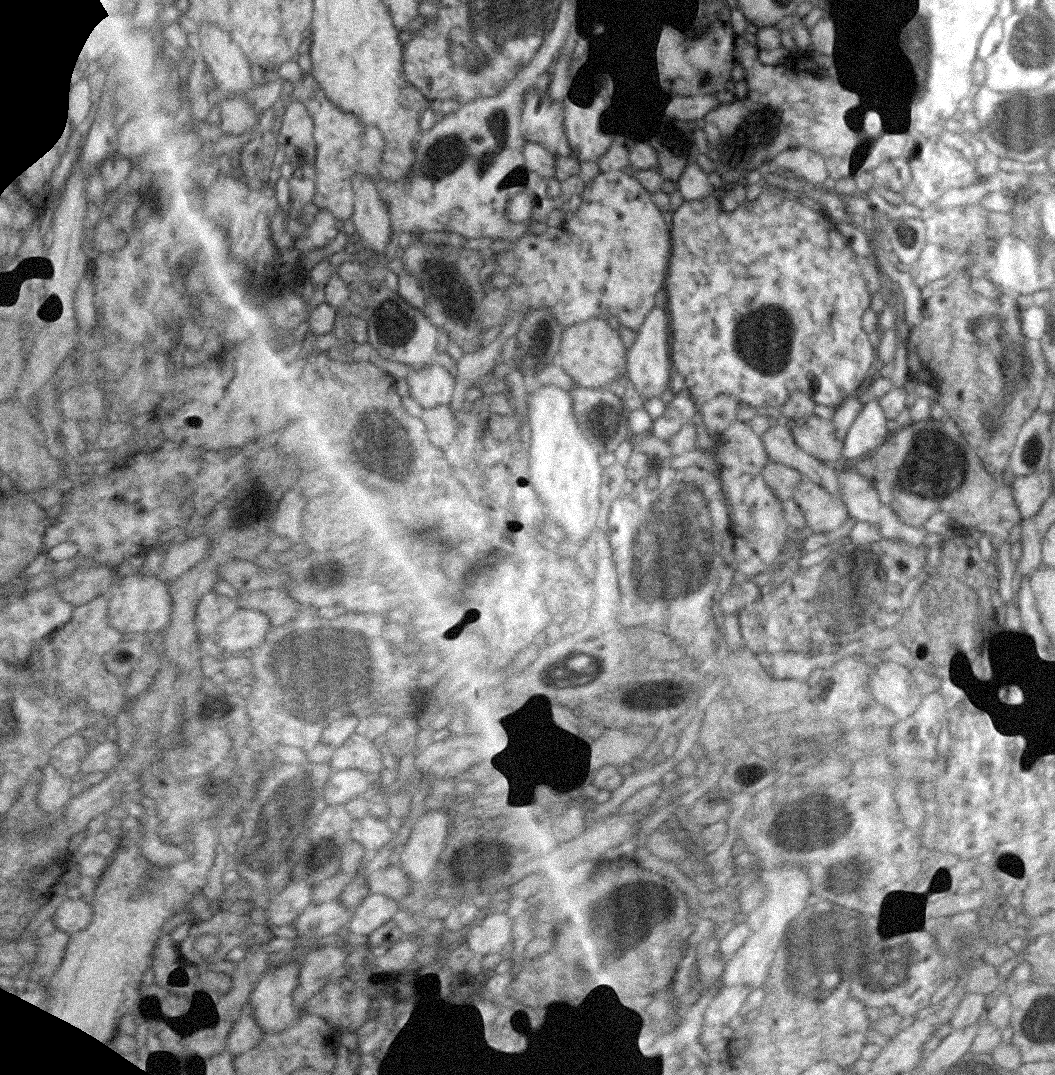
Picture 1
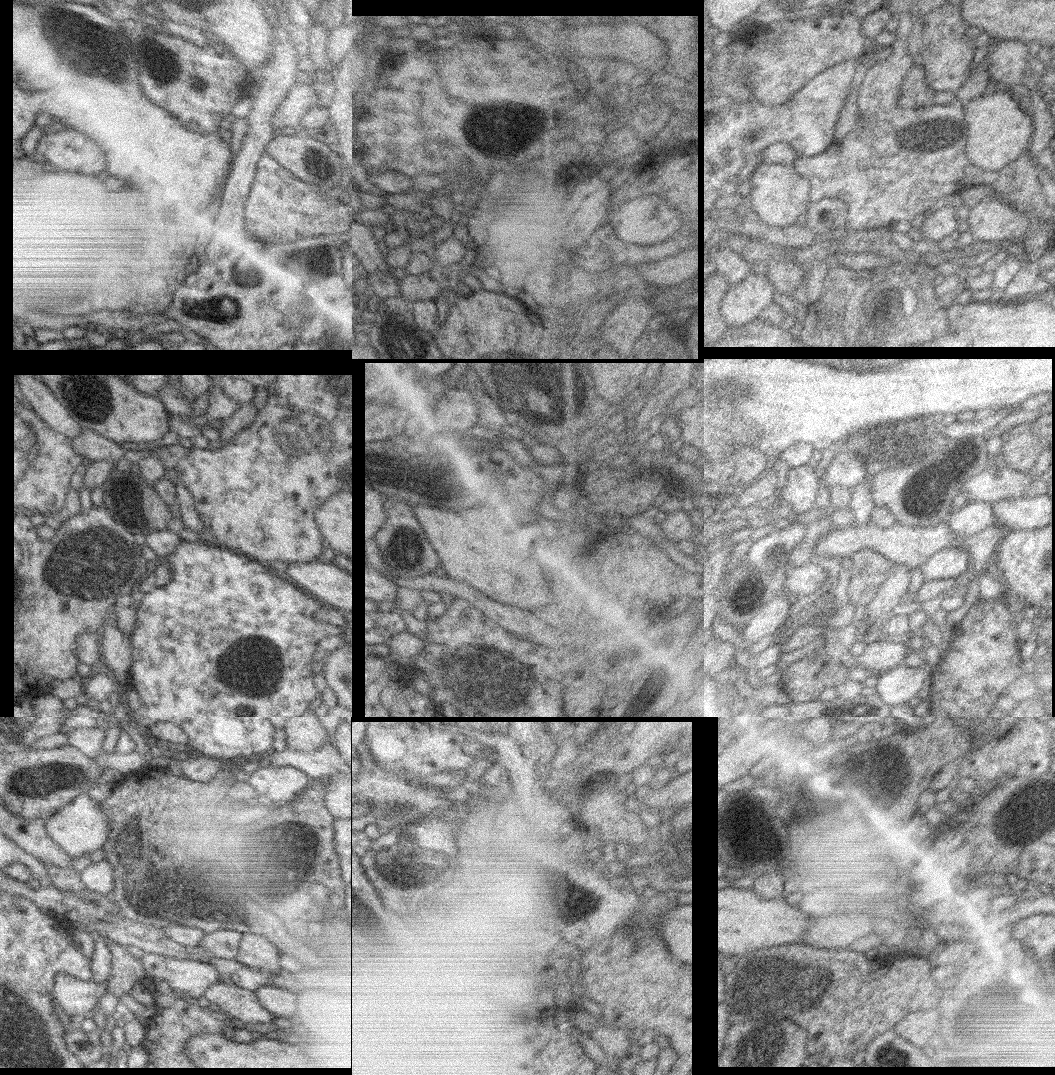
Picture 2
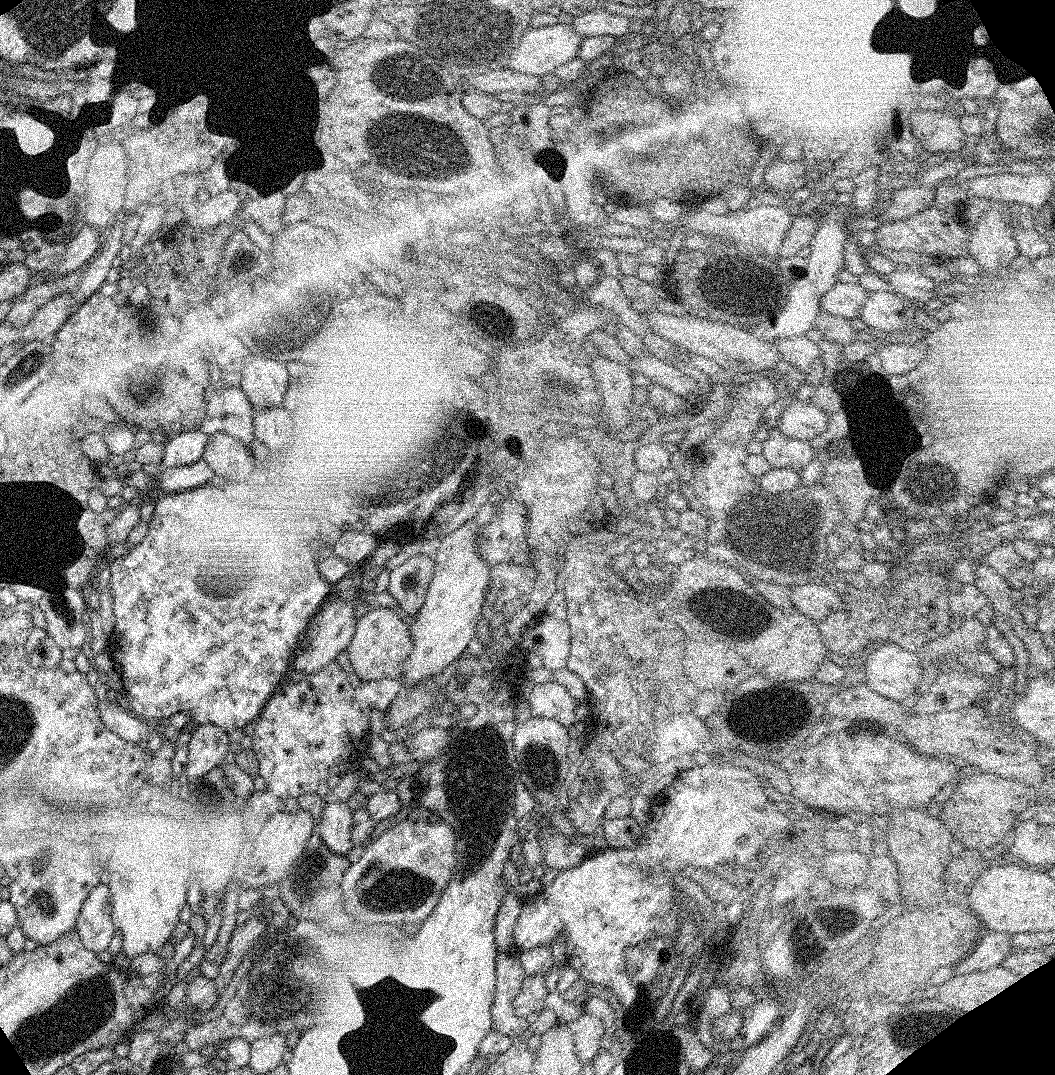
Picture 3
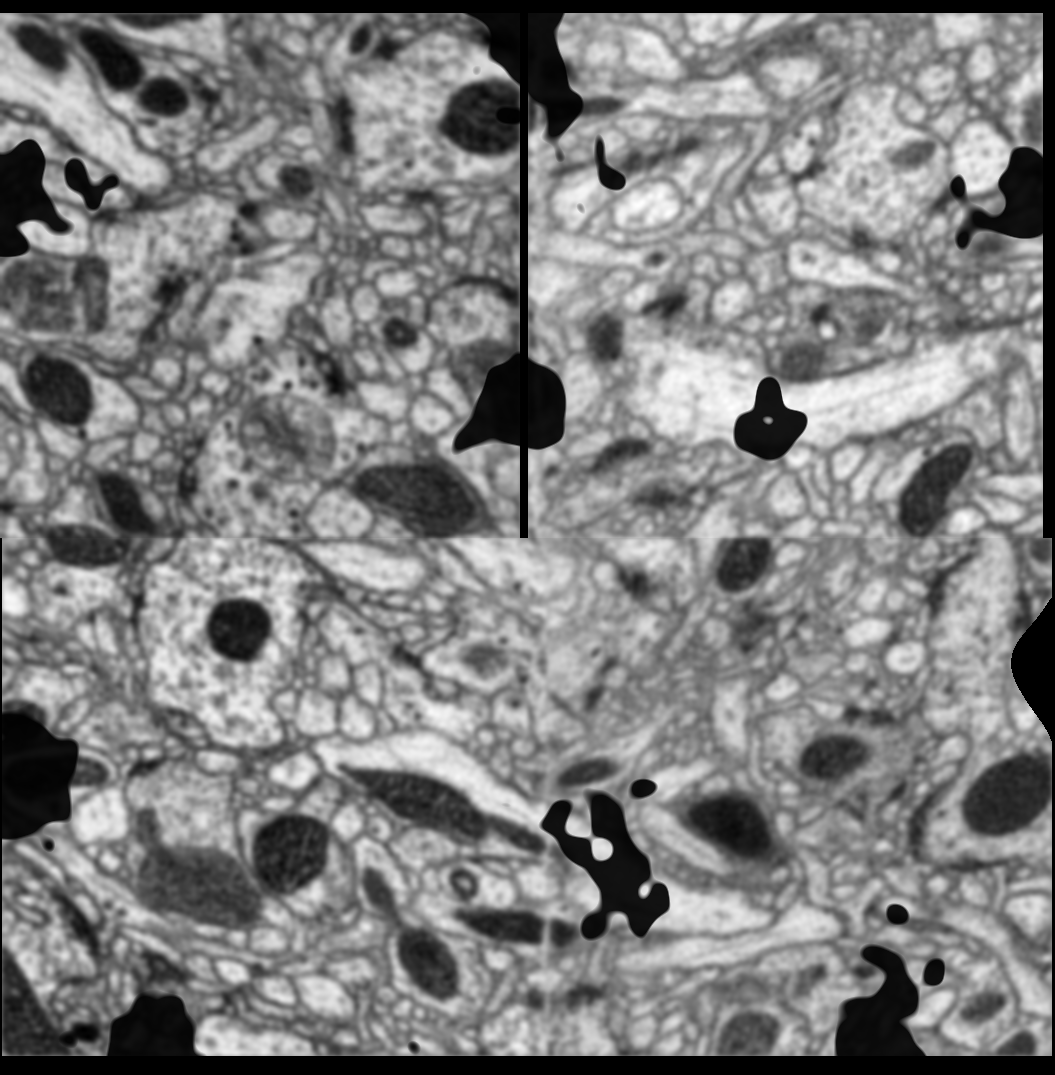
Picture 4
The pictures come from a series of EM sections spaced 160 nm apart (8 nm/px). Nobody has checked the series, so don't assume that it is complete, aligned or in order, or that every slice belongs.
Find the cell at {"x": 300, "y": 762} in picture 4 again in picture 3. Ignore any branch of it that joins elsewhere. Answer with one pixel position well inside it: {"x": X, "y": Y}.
{"x": 184, "y": 448}

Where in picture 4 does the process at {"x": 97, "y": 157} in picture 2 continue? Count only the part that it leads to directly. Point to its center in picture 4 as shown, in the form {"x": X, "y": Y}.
{"x": 52, "y": 182}

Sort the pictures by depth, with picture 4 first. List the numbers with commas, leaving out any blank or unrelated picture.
4, 2, 1, 3

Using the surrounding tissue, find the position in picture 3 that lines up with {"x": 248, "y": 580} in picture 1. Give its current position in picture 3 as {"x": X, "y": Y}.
{"x": 799, "y": 647}

